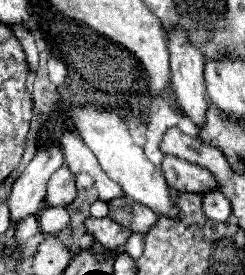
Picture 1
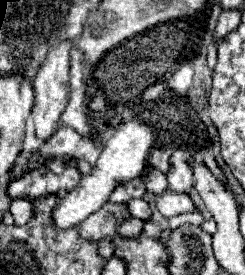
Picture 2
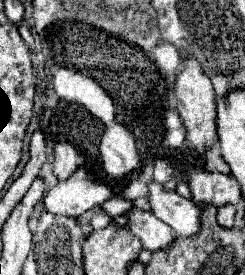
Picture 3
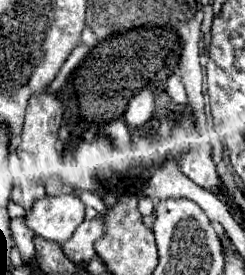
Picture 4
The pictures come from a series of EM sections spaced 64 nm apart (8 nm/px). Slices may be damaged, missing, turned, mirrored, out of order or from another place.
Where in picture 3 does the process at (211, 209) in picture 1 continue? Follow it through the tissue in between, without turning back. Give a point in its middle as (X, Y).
(225, 214)

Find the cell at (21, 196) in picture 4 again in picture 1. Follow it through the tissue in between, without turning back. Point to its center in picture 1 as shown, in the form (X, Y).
(179, 174)

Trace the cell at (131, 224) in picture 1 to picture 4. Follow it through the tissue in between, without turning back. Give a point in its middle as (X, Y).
(80, 250)

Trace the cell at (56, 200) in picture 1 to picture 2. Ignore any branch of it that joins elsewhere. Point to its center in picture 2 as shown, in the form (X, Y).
(181, 175)

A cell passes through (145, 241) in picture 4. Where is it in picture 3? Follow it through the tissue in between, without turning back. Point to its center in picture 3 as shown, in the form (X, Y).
(107, 254)

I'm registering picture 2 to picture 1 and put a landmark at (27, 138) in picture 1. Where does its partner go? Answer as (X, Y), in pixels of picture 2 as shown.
(217, 138)

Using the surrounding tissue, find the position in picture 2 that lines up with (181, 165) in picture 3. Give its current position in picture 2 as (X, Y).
(63, 165)

